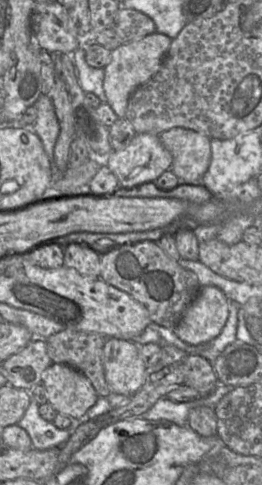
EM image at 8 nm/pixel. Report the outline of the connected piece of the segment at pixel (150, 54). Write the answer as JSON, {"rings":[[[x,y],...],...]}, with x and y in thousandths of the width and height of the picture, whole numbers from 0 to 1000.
{"rings":[[[592,66],[538,80],[473,89],[424,105],[420,126],[397,140],[393,181],[405,212],[420,216],[450,243],[477,243],[500,194],[607,146],[653,87],[656,80],[637,72]]]}

